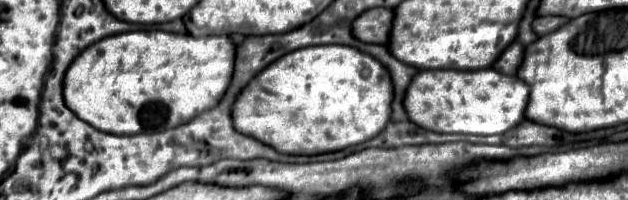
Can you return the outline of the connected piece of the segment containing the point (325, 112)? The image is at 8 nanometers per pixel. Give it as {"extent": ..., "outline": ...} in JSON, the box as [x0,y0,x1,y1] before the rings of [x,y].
{"extent":[233,46,391,156],"outline":[[[307,46],[271,62],[235,98],[233,126],[281,154],[313,156],[343,150],[373,138],[391,116],[389,72],[351,46]]]}

